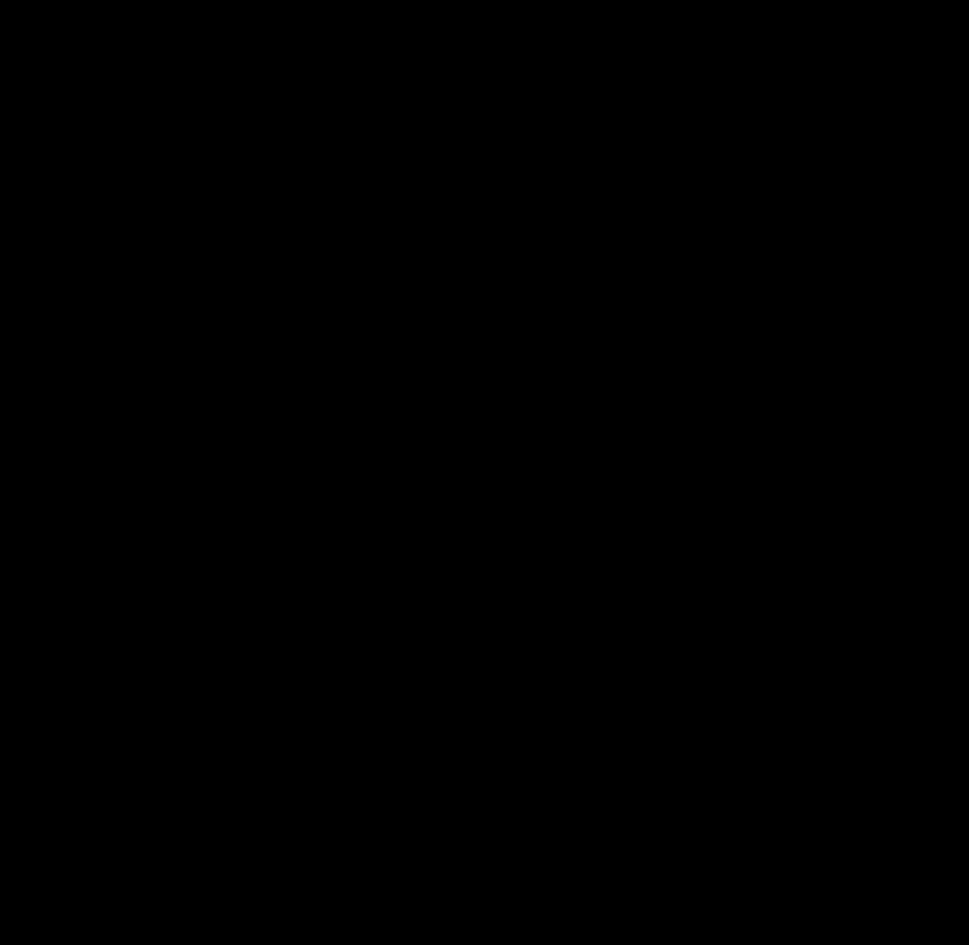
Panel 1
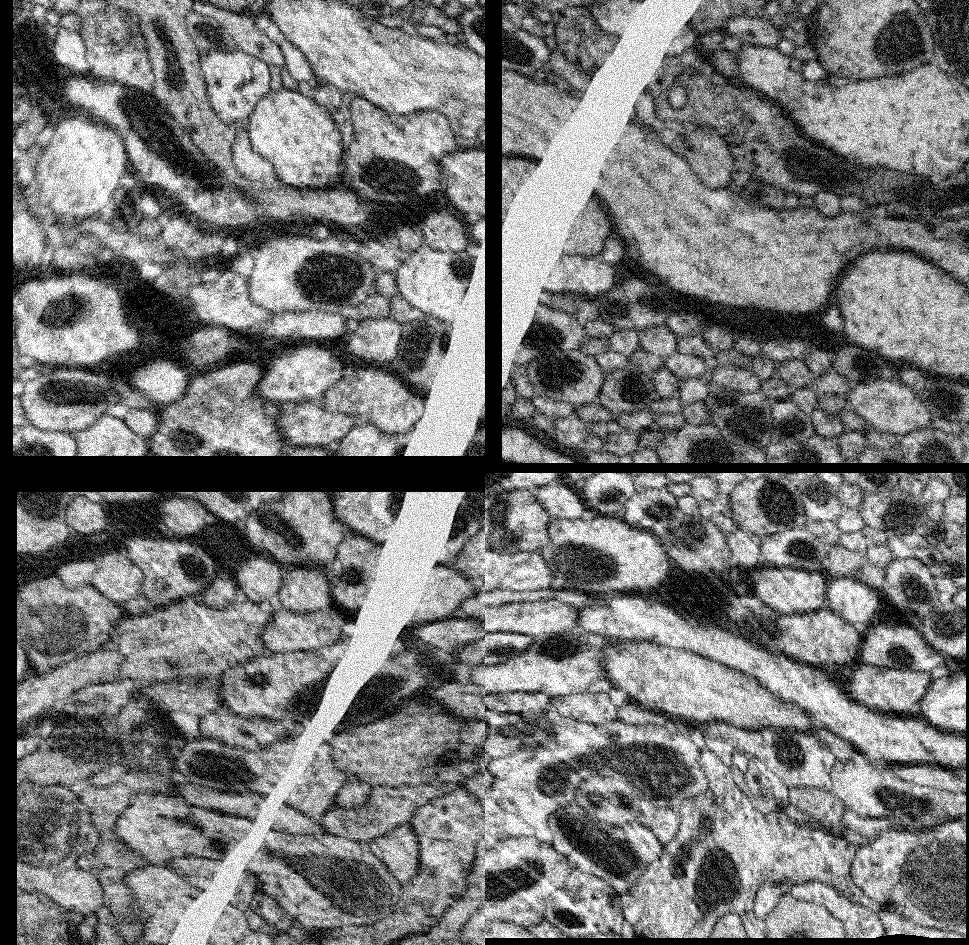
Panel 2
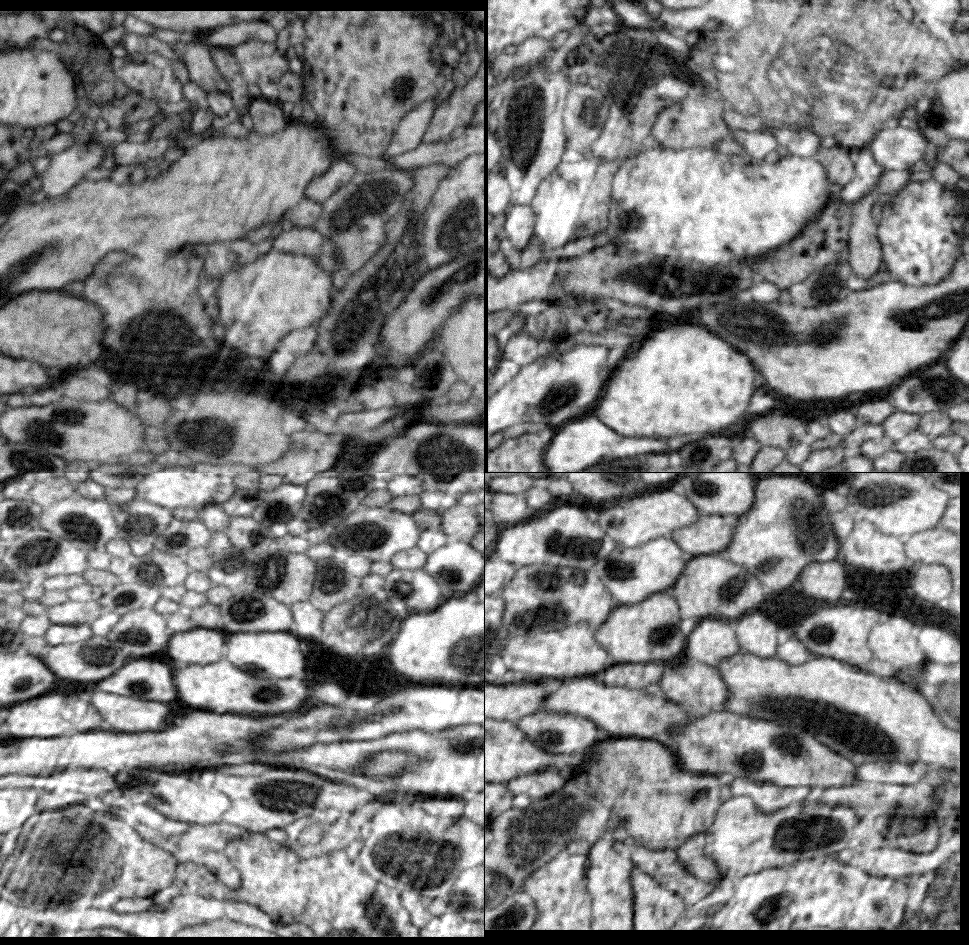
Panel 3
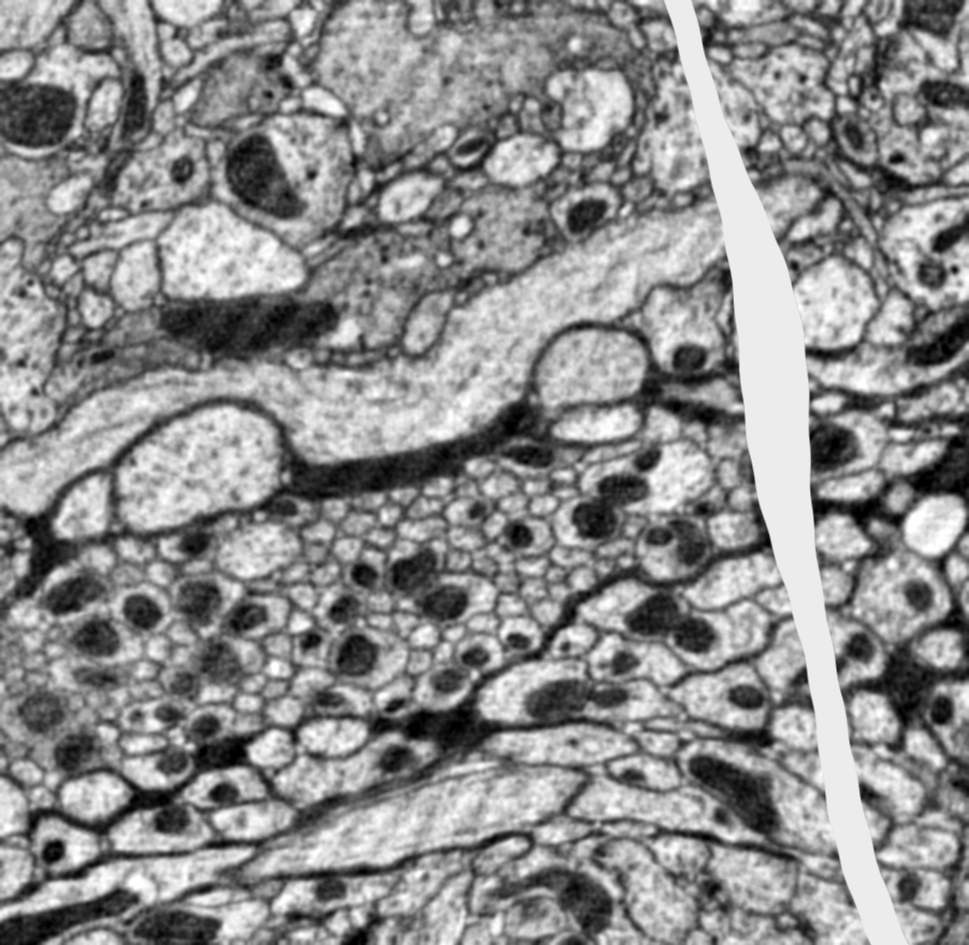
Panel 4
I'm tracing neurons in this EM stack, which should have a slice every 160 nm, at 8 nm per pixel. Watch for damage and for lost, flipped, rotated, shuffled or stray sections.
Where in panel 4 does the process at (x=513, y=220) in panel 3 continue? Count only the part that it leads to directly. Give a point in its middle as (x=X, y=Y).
(x=98, y=308)

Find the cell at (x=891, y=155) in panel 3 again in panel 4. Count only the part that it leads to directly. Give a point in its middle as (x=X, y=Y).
(x=520, y=160)

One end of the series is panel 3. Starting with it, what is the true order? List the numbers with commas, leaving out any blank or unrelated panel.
3, 2, 4

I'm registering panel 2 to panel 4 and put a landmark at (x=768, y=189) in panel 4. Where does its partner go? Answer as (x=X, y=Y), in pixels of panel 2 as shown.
(x=358, y=38)

